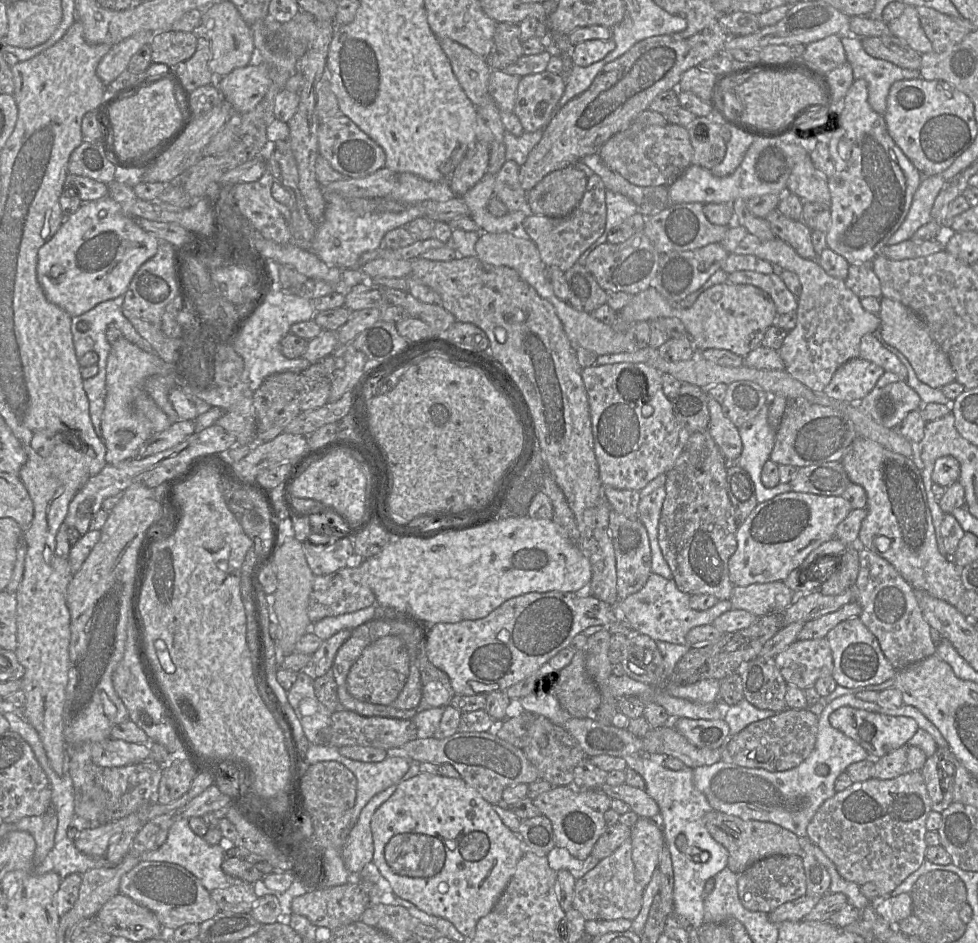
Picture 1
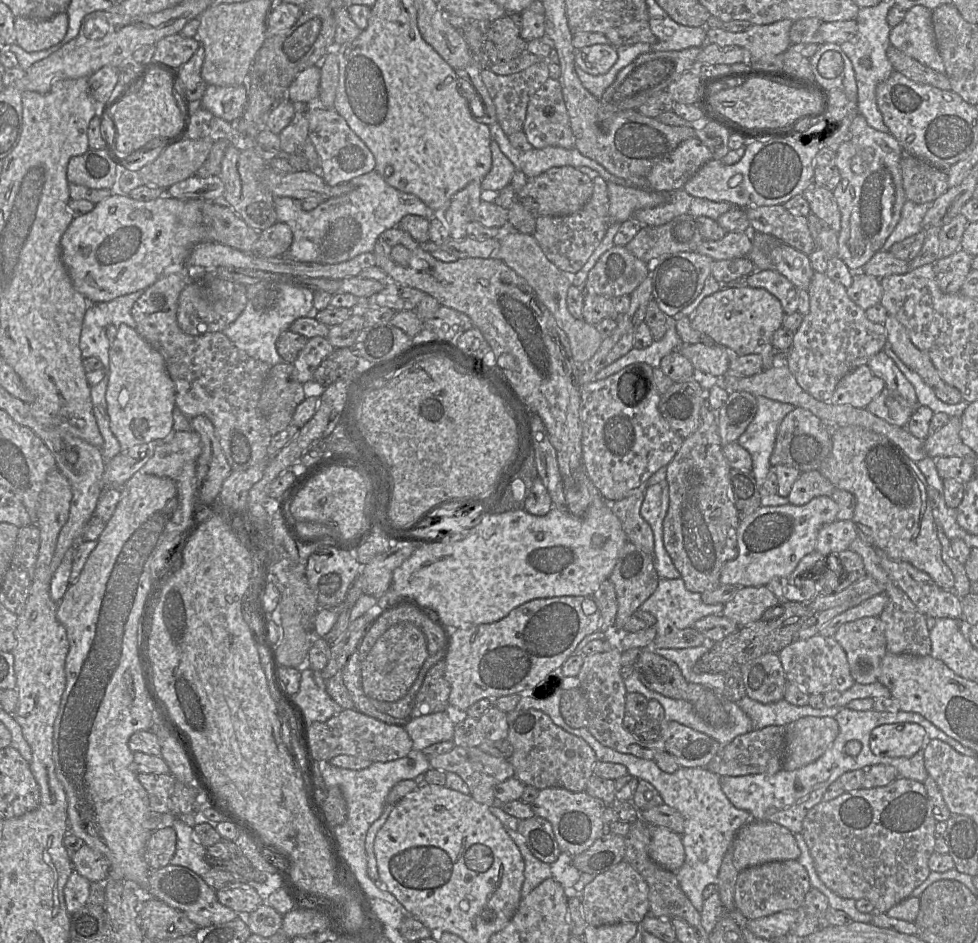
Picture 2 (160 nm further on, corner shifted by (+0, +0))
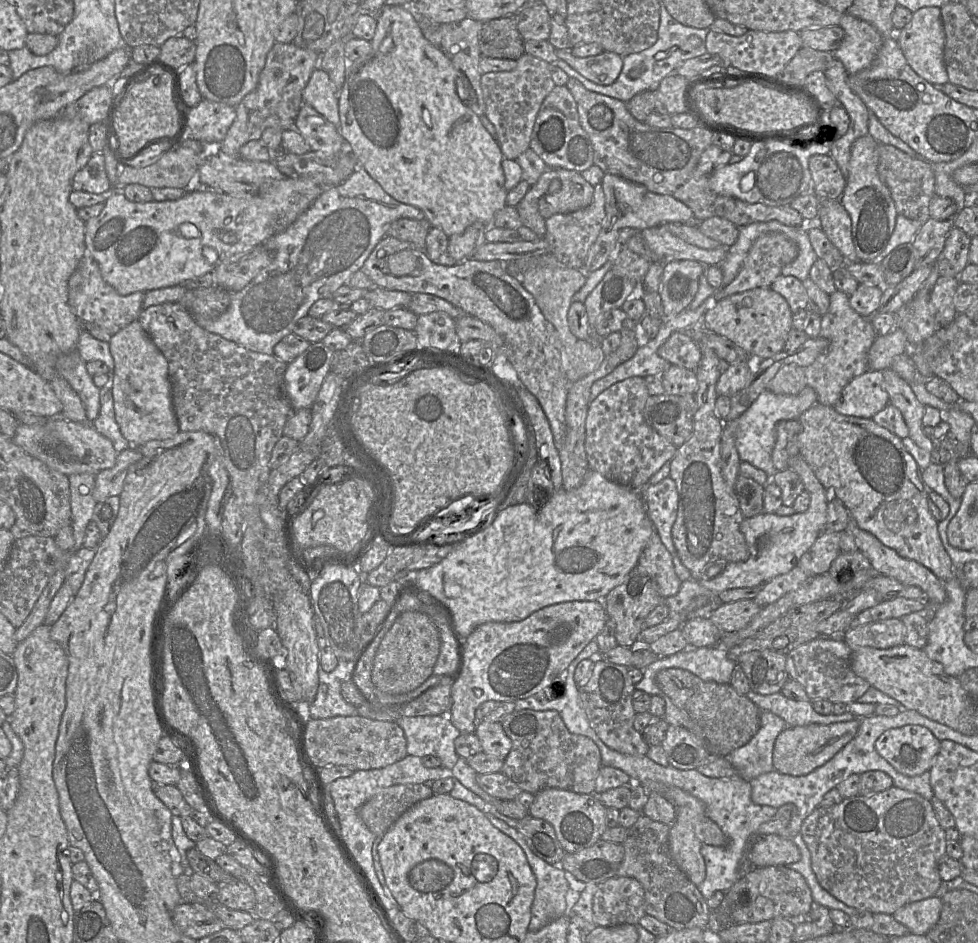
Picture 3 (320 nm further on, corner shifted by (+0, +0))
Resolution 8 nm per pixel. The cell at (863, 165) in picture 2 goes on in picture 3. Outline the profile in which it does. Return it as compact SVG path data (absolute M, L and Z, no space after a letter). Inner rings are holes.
M870 134L854 141L851 146L846 185L839 199L851 219L852 241L857 259L864 263L878 261L879 254L893 232L898 214L889 189L878 174L878 145Z

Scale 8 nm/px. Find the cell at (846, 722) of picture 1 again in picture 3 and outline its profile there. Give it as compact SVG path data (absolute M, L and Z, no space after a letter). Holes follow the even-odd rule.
M905 725L883 732L874 744L876 752L898 772L917 776L929 771L940 741L921 725Z

